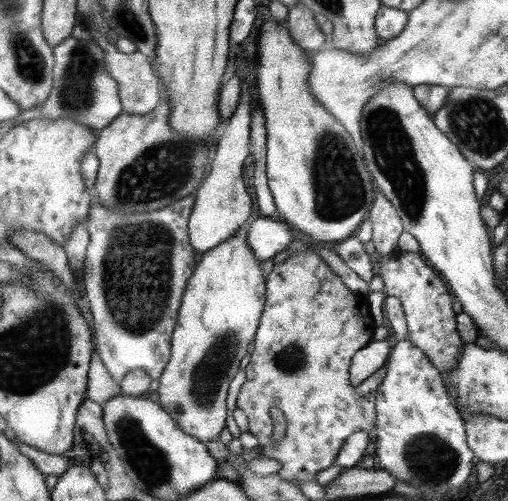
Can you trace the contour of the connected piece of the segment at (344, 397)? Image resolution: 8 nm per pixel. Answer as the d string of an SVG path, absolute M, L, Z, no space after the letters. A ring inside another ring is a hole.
M310 250L294 252L289 258L283 262L274 264L273 270L266 278L266 290L265 290L265 306L263 306L263 312L261 312L261 318L259 318L259 326L257 326L256 335L253 339L253 353L251 353L251 361L247 365L245 373L245 382L241 385L241 391L239 391L239 397L237 397L237 408L243 410L248 417L249 421L249 433L252 433L258 439L259 447L266 450L266 454L275 456L280 462L280 471L278 477L284 481L295 482L309 482L314 481L315 475L318 471L330 467L335 462L335 457L339 454L339 450L343 445L344 439L347 439L351 433L355 431L365 431L365 433L371 433L376 427L376 410L375 410L375 397L377 387L381 384L381 381L387 375L387 367L382 366L373 373L368 379L363 380L357 387L353 384L349 385L349 363L351 363L351 357L354 357L355 353L368 345L374 340L374 325L371 314L368 313L368 306L365 303L365 298L349 290L347 286L341 281L341 278L323 261L323 258L316 253L311 253ZM276 407L283 412L283 417L287 422L285 437L279 442L279 448L275 452L272 452L274 447L272 441L273 436L273 421L271 420L270 409Z

